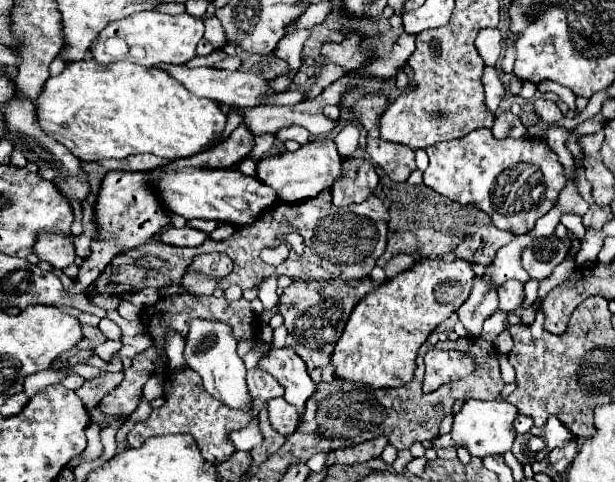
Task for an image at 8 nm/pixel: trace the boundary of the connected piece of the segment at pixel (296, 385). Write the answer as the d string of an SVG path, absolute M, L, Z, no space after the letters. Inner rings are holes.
M273 343L267 353L259 359L259 367L271 373L285 389L285 399L303 413L305 401L315 393L315 383L309 379L303 359L289 347L277 349Z

